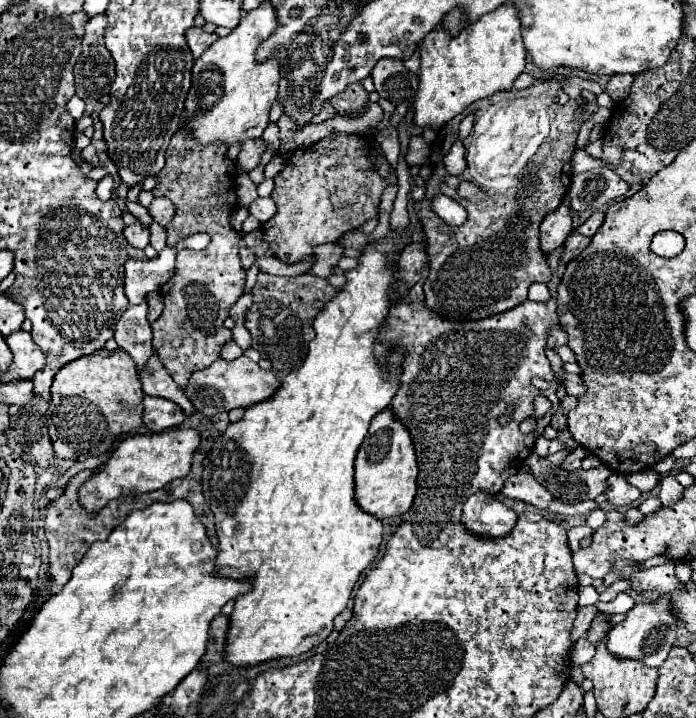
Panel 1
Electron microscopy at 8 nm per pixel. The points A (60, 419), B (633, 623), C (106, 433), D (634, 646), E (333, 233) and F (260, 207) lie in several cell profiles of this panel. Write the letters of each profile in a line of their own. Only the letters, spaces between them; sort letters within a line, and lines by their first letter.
A C
B D
E
F

